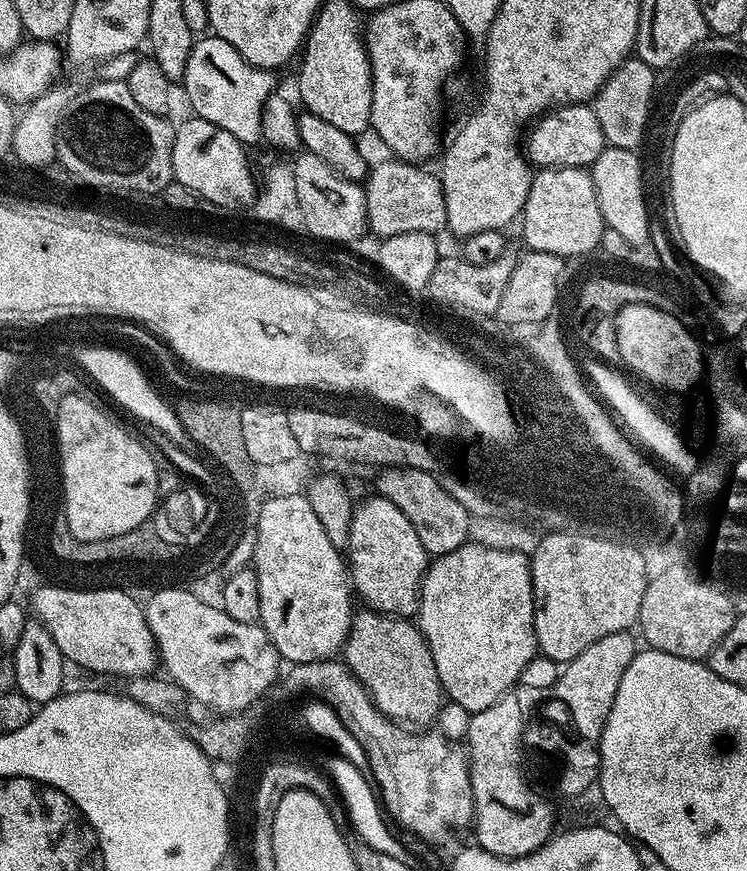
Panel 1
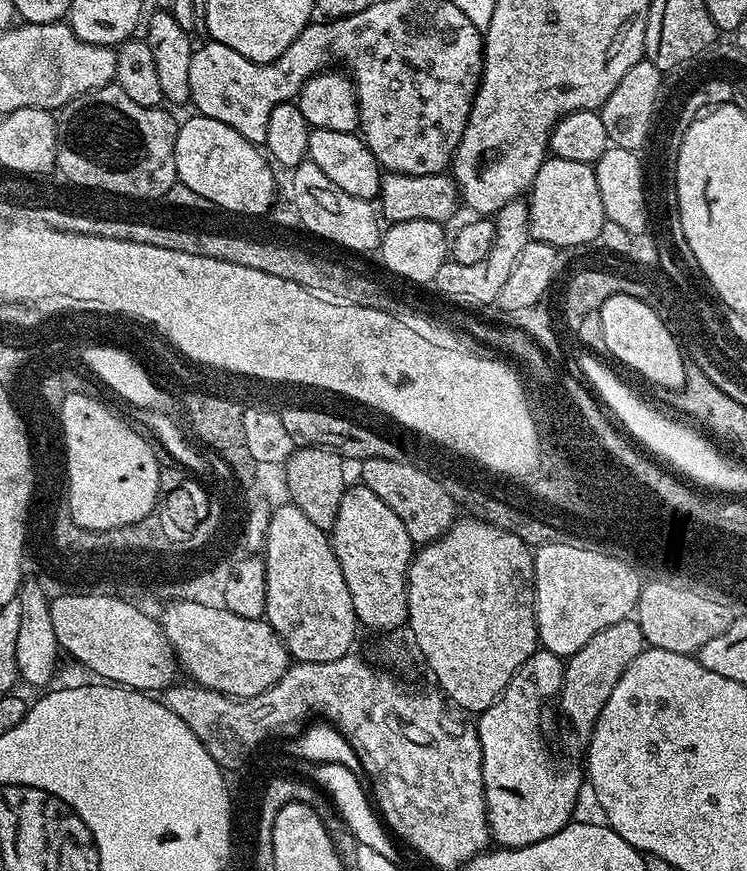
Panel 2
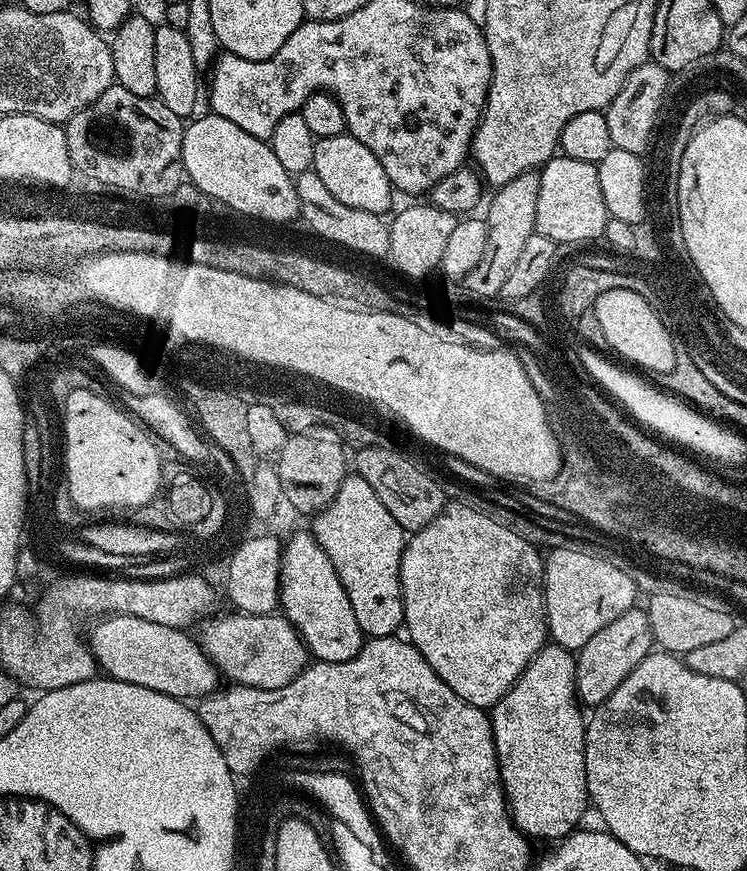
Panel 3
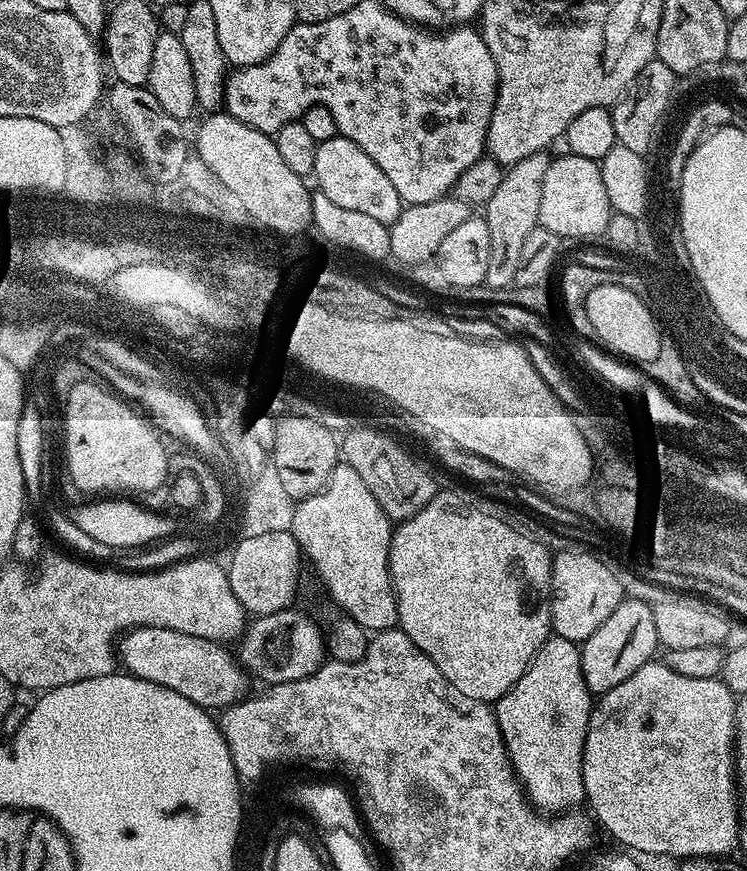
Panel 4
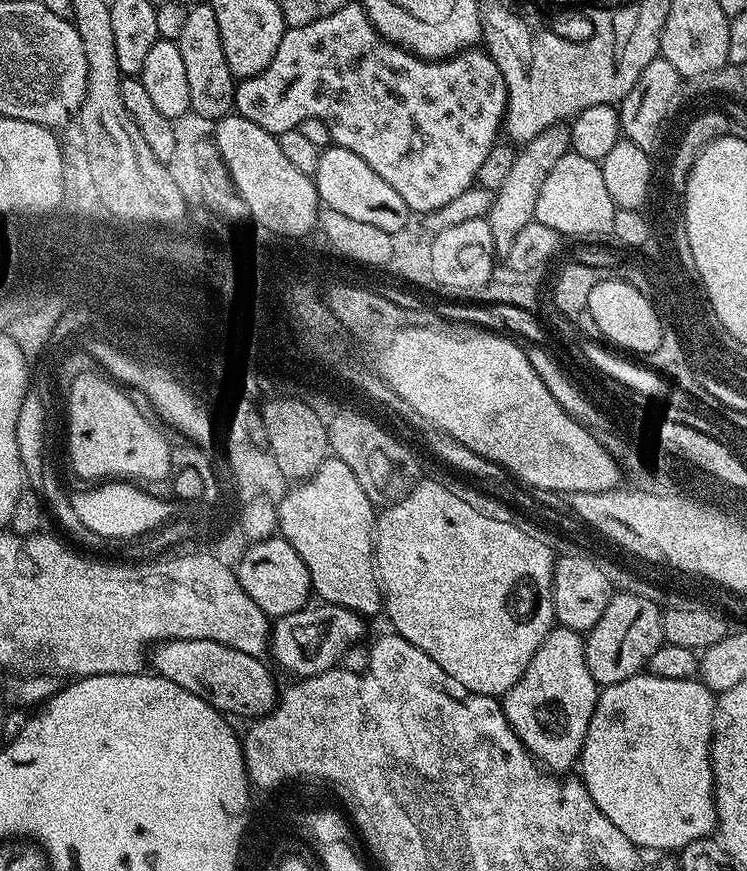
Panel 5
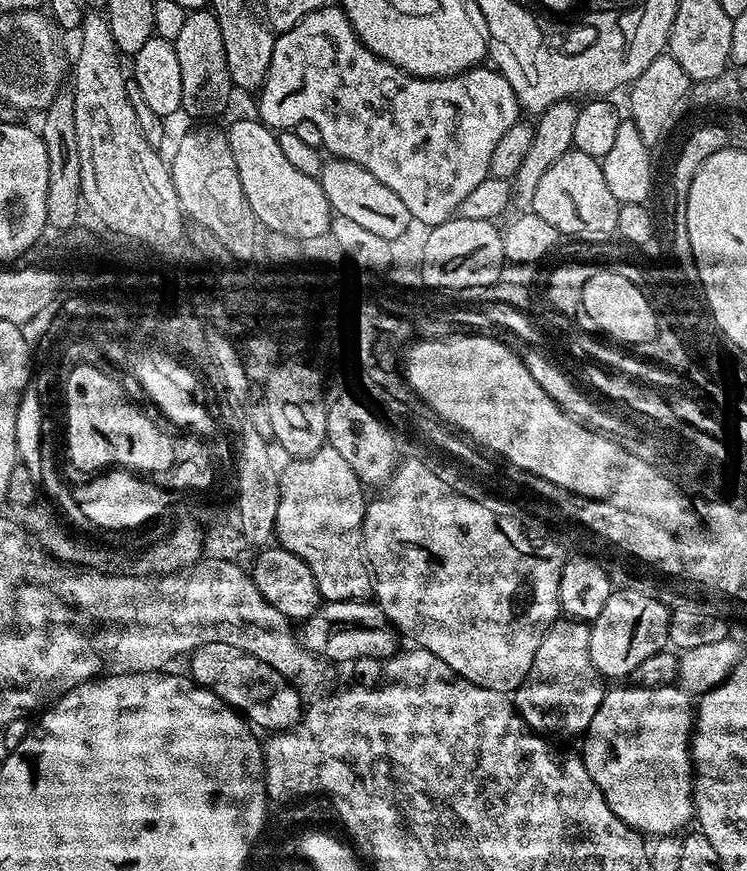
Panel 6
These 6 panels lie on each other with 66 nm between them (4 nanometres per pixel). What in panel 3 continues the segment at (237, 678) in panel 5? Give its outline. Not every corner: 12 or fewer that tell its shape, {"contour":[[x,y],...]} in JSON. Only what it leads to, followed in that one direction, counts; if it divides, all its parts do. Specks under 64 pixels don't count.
{"contour":[[105,615],[92,656],[113,680],[185,702],[221,687],[183,628]]}

